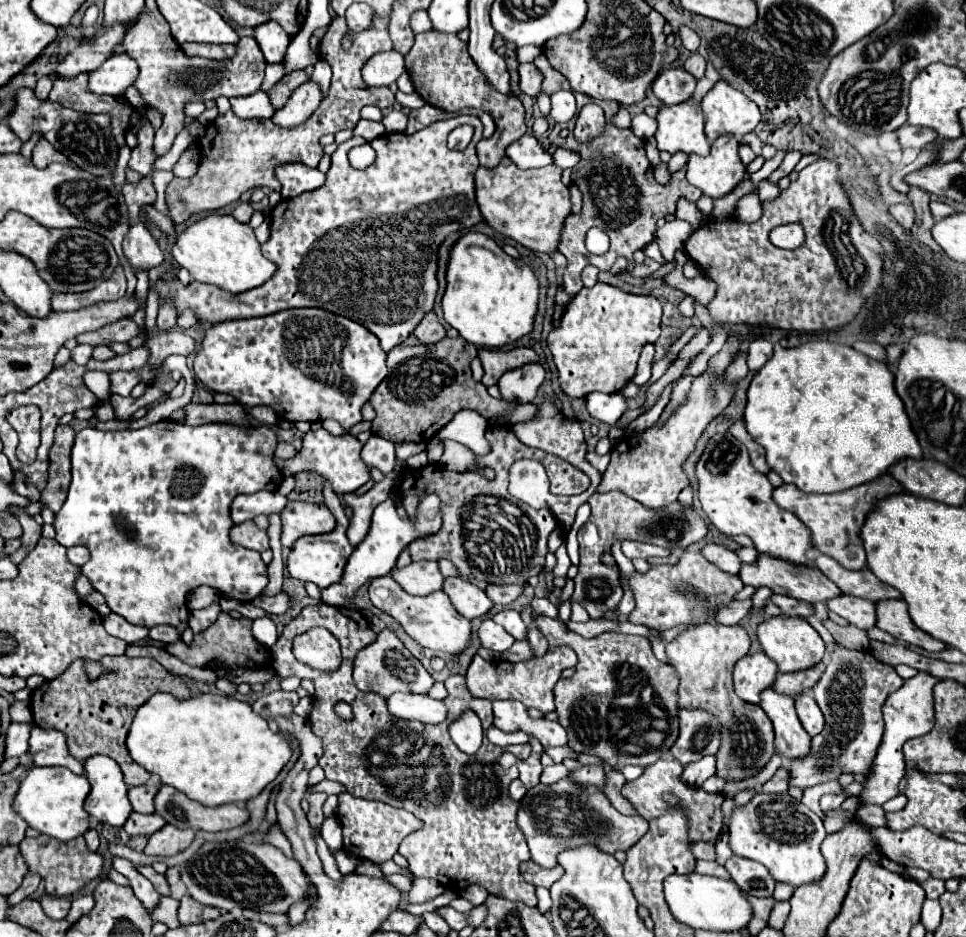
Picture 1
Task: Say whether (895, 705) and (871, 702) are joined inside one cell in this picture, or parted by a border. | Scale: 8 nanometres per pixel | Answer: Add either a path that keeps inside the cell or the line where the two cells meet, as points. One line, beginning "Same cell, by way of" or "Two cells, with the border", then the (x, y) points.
Two cells, with the border (866, 776), (873, 769), (872, 761), (874, 761), (876, 751), (882, 742), (884, 734), (884, 703), (894, 691), (902, 687), (904, 680)

